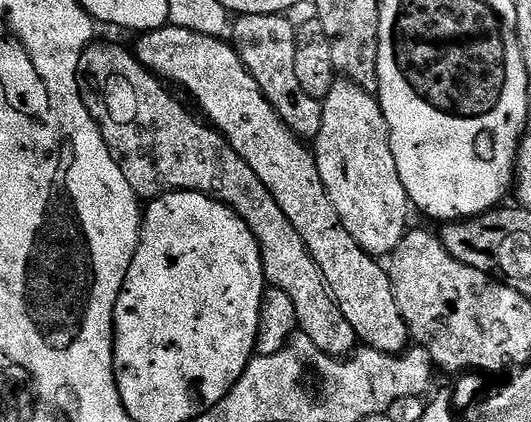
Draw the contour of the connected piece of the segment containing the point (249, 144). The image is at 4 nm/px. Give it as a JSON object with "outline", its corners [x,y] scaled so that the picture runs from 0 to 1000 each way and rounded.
{"outline":[[[322,62],[273,76],[258,95],[264,97],[258,100],[256,114],[252,111],[252,130],[264,145],[264,154],[303,192],[348,209],[369,235],[371,251],[392,273],[390,291],[420,322],[426,339],[448,365],[448,374],[456,374],[463,393],[471,393],[471,403],[486,412],[486,431],[493,431],[493,441],[508,450],[508,469],[516,469],[531,507],[546,517],[546,536],[561,545],[561,564],[569,564],[576,592],[591,611],[618,682],[618,699],[625,704],[637,735],[644,735],[652,763],[667,773],[672,808],[684,822],[702,825],[736,844],[750,844],[763,832],[772,815],[768,775],[757,754],[757,735],[750,735],[750,716],[742,716],[742,687],[729,633],[710,609],[685,597],[682,583],[667,573],[667,564],[659,564],[659,545],[644,536],[644,517],[637,517],[637,498],[629,498],[606,441],[606,427],[595,410],[595,372],[589,353],[582,344],[578,351],[573,344],[578,339],[535,296],[535,284],[497,230],[435,102],[411,85],[390,85],[365,71],[343,71]]]}

